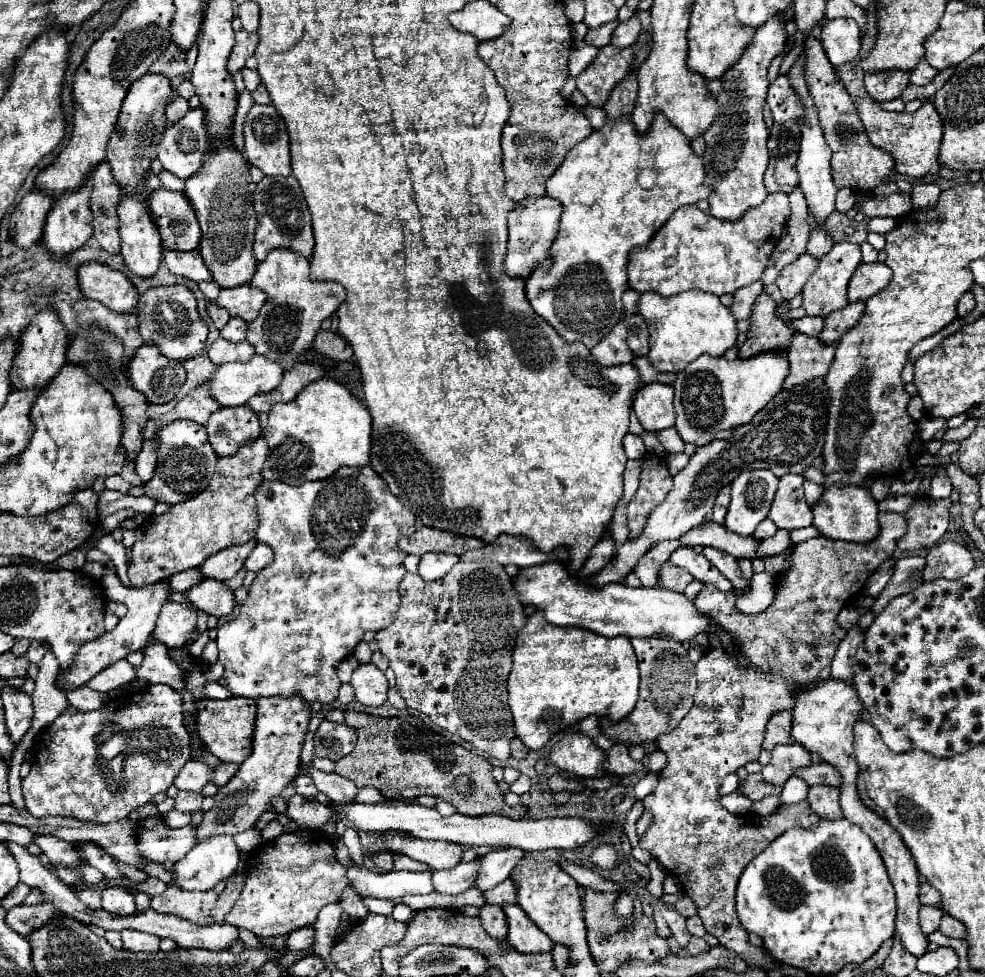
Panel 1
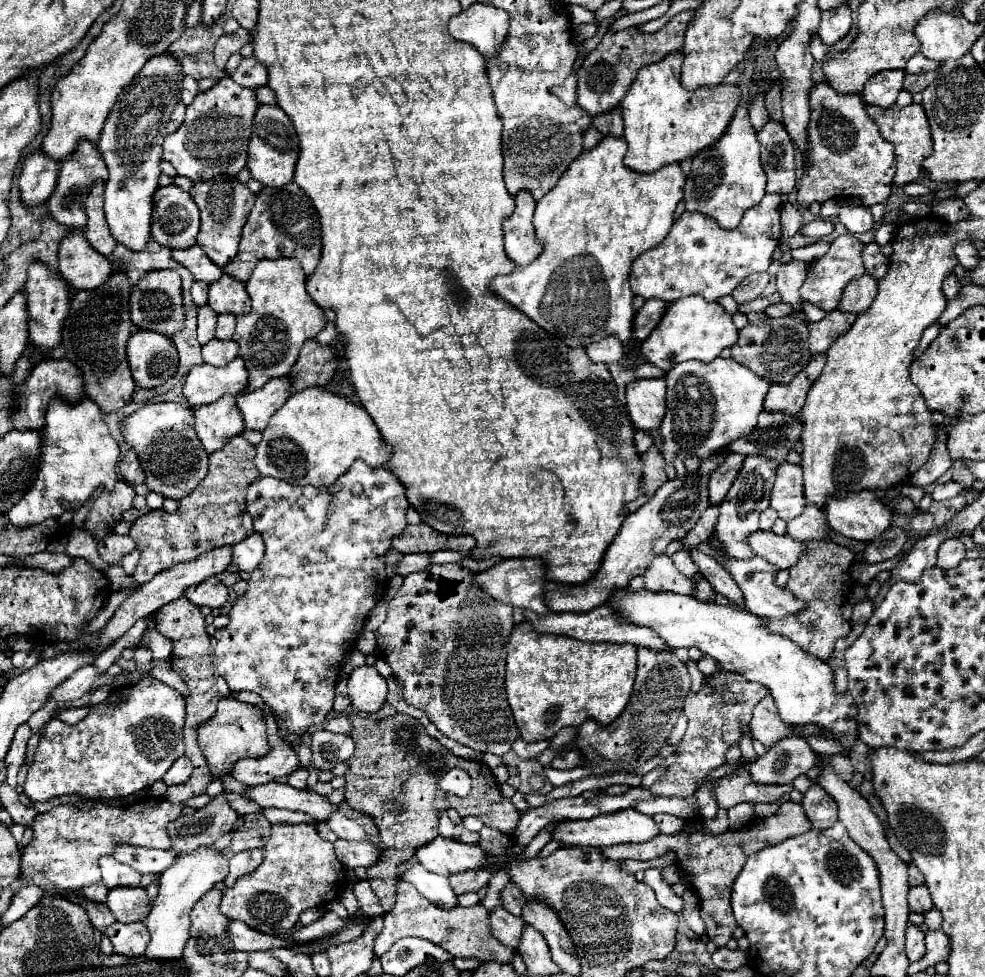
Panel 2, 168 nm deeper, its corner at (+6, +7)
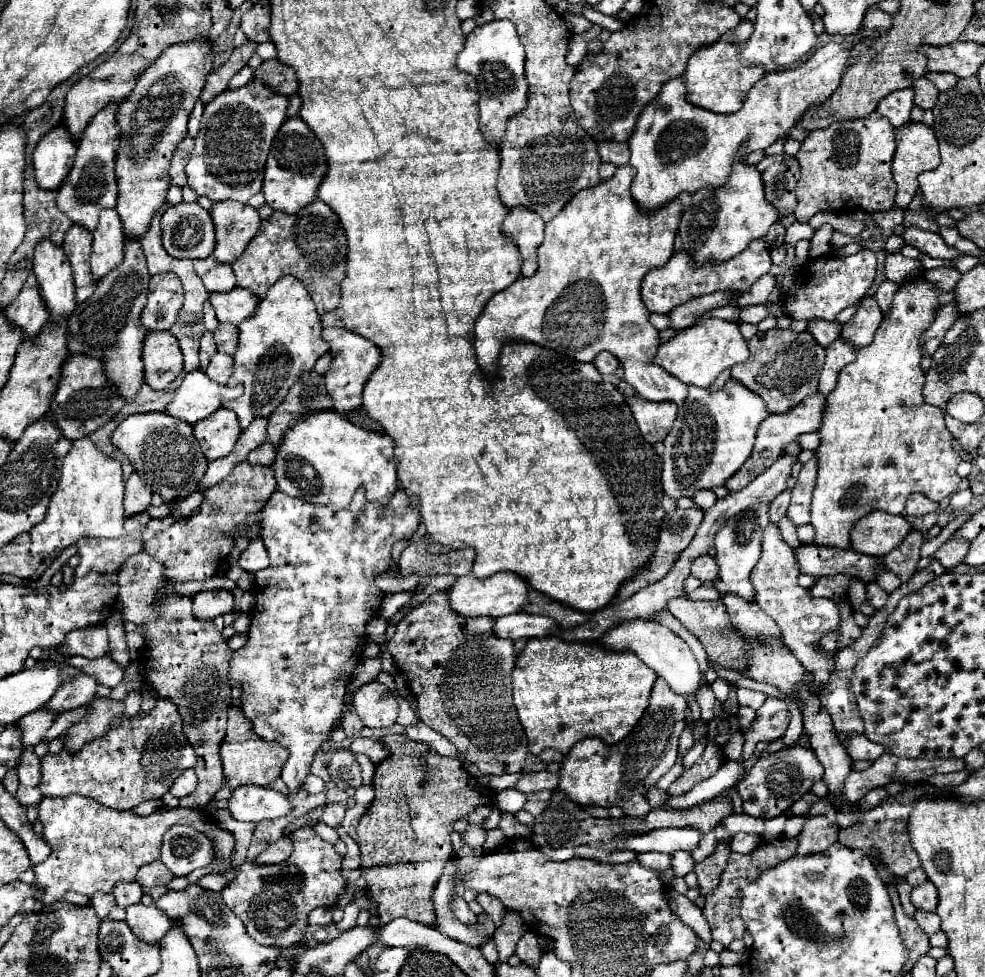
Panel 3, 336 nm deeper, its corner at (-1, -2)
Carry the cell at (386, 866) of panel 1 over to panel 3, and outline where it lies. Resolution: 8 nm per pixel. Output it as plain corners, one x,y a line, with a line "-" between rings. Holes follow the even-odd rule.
328,803
328,805
326,805
326,811
324,811
324,815
322,815
322,821
324,821
328,827
338,829
338,827
342,825
342,821
344,821
344,811
346,811
344,805
340,805
340,803

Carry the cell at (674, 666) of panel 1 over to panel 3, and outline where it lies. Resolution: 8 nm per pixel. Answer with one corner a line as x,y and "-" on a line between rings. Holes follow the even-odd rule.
658,677
650,695
650,703
632,733
614,745
606,745
598,737
586,737
578,741
564,757
558,789
578,805
616,805
626,815
644,817
652,809
644,797
646,791
650,791
678,759
678,741
680,733
686,729
686,717
686,697
674,693
670,685

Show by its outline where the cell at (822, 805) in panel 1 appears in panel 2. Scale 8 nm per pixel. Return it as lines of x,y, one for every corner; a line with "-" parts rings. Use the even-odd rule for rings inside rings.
813,784
803,798
803,810
811,822
813,830
825,830
831,828
831,824
837,822
837,804
827,796
823,788

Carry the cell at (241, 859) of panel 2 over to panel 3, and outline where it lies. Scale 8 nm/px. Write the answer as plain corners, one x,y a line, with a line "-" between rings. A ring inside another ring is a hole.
278,839
276,843
268,845
268,847
254,859
254,865
278,865
280,861
286,861
286,857
290,857
290,853
292,853
290,839

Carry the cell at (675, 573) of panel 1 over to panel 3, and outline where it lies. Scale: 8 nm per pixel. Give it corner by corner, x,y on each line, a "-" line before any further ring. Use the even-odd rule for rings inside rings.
702,555
702,557
694,559
692,575
700,581
714,581
714,577
718,575
718,565
714,563
714,559
710,555

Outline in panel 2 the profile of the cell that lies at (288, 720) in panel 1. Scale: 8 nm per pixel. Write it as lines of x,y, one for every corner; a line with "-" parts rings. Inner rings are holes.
225,794
215,796
211,804
195,814
183,814
167,826
171,850
193,852
199,846
211,846
221,834
233,830
237,812
225,802

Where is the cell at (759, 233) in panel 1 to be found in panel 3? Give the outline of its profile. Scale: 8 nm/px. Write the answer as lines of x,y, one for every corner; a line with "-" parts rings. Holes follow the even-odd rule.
766,237
752,241
742,253
738,253
730,261
716,261
714,265
706,263
702,267
698,267
694,263
696,261
692,261
692,253
686,253
684,249
680,249
670,257
670,261
666,265
648,271
642,279
642,301
644,301
646,309
652,313
670,313
670,309
686,303
688,299
694,299
700,295
710,295
716,291
728,293
732,299
738,299
744,291
748,291
752,287
754,281
758,281
758,277
766,275
772,267

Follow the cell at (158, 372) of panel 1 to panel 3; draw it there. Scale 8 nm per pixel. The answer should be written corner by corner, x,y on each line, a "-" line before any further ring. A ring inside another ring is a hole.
148,333
142,349
144,381
158,391
170,387
184,371
180,345
172,333

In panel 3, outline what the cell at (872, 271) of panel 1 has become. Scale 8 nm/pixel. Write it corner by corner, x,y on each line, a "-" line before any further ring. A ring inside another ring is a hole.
868,295
860,301
852,319
842,325
842,337
846,341
852,341
852,345
856,345
856,349
860,349
874,339
874,333
876,333
880,321
882,321
882,311
878,307
878,301
876,301
876,297

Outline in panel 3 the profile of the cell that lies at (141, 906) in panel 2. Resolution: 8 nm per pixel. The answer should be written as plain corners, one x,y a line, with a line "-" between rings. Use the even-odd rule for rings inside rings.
142,903
126,907
126,923
146,943
158,943
170,929
170,919
162,909

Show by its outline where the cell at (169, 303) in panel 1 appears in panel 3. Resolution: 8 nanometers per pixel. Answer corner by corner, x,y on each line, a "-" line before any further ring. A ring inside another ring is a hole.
172,273
154,275
148,287
148,303
140,315
148,331
170,331
182,309
182,283

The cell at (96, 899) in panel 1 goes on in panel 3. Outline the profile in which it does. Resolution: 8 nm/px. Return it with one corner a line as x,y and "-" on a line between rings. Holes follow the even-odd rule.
96,893
96,895
92,897
92,907
96,909
96,915
98,915
100,919
104,919
104,917
116,907
116,899
114,899
114,895
110,895
110,893

